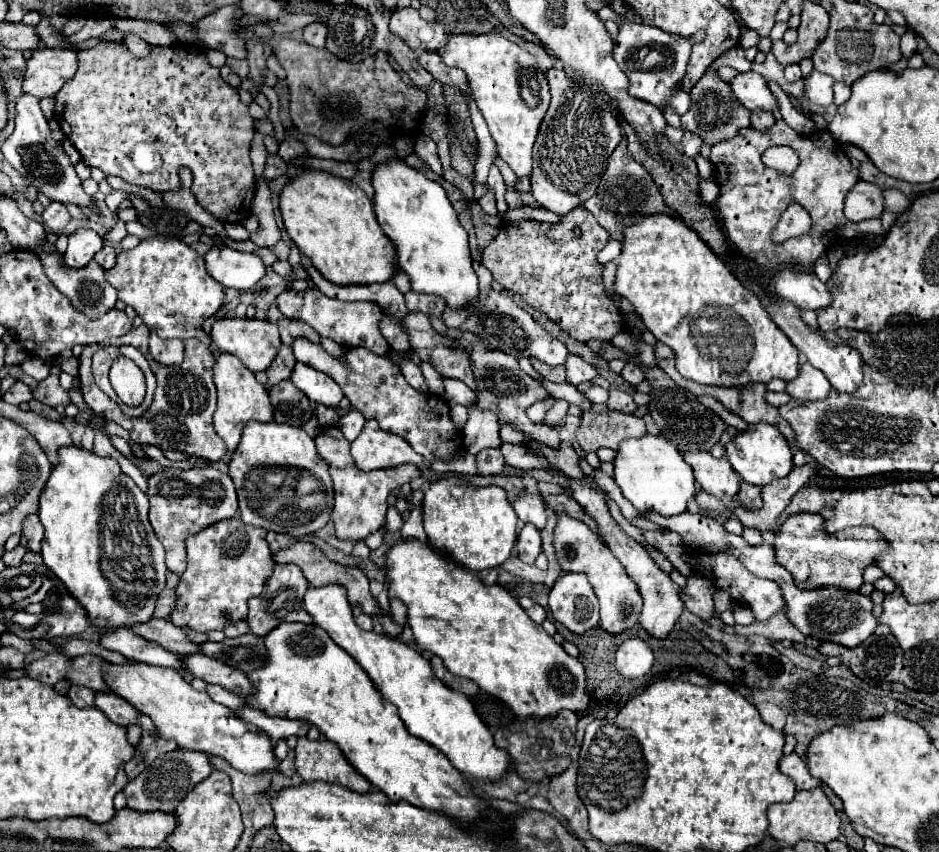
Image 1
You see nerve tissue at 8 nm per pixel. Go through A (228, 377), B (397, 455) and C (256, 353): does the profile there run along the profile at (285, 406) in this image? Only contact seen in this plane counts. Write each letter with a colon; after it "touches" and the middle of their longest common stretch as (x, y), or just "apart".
A: touches (270, 404)
B: apart
C: apart

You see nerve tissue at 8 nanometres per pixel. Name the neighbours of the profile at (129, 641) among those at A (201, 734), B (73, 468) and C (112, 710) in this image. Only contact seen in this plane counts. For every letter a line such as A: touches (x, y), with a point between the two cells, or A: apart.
A: touches (156, 665)
B: touches (115, 630)
C: apart

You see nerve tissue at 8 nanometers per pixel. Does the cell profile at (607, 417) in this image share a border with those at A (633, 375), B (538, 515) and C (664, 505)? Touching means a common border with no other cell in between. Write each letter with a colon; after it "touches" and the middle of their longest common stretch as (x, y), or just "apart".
A: apart
B: apart
C: touches (629, 438)

